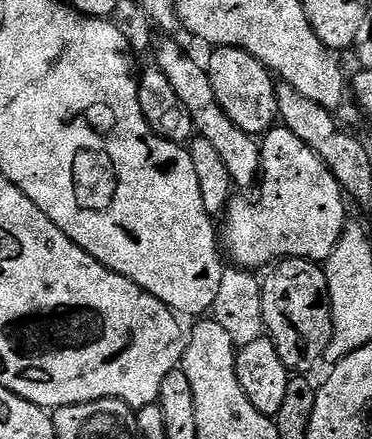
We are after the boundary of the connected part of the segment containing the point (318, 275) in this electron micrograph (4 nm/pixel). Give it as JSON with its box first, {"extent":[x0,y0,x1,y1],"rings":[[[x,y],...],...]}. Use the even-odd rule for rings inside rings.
{"extent":[261,257,333,374],"rings":[[[287,257],[278,260],[265,275],[261,281],[265,333],[279,351],[279,359],[283,359],[283,367],[287,367],[290,374],[308,374],[308,369],[324,358],[327,343],[331,343],[333,338],[333,316],[325,270],[318,262]]]}

